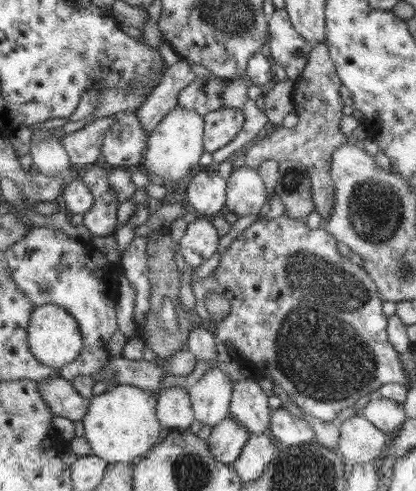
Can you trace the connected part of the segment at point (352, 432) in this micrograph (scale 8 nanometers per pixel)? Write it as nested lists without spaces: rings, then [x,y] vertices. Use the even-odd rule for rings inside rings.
[[[362,414],[345,419],[338,425],[338,449],[346,464],[359,464],[379,460],[392,435],[381,432]]]

